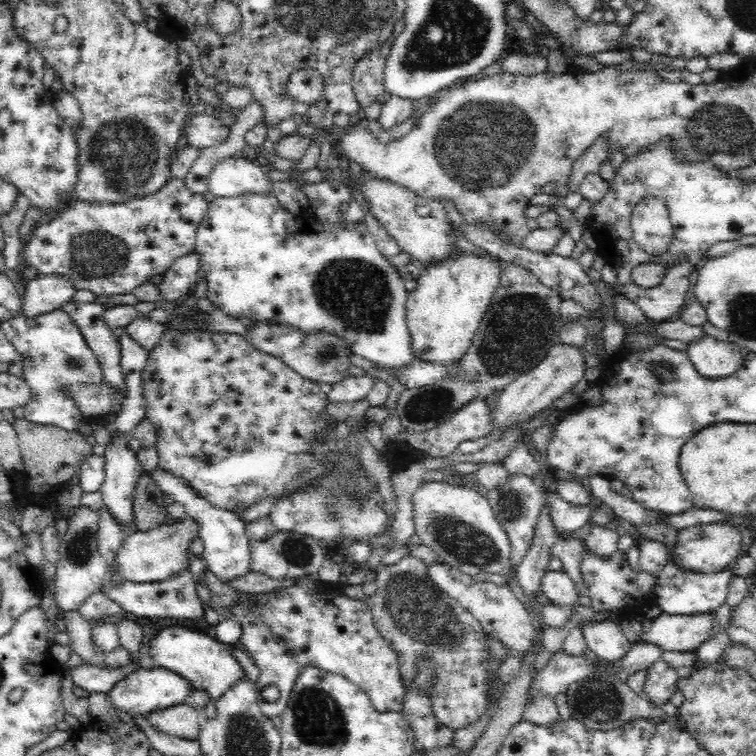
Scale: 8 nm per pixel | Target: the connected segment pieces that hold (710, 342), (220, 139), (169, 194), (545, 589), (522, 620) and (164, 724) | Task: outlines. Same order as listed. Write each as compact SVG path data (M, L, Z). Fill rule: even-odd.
M711 335L687 344L686 353L696 370L709 379L723 379L736 372L746 356L732 342L720 341Z
M204 111L194 112L185 128L185 142L188 142L188 146L205 149L222 144L230 133L230 127L226 127L220 118L214 118Z
M174 176L166 181L166 184L154 192L153 195L140 197L139 199L129 200L126 204L85 204L84 201L76 198L73 200L72 208L68 208L64 214L50 218L46 224L41 224L32 230L32 234L28 235L22 242L23 244L23 260L26 267L33 267L37 270L38 275L44 274L63 274L67 276L77 290L89 290L93 292L96 297L102 295L112 294L128 294L132 292L136 286L144 284L148 281L150 276L154 274L164 274L180 257L186 256L195 250L196 231L198 225L204 217L208 215L209 203L201 194L196 194L190 191L184 182L184 179L179 179Z
M563 570L548 571L542 580L541 591L552 604L567 609L579 604L577 584Z
M442 562L429 565L428 574L440 590L473 614L485 633L501 640L512 650L512 654L530 650L532 640L536 640L536 633L530 623L528 610L523 605L524 601L515 589L506 584L497 586L490 581L476 581L473 576Z
M189 702L176 704L146 716L146 721L158 732L181 739L196 740L199 735L201 712Z

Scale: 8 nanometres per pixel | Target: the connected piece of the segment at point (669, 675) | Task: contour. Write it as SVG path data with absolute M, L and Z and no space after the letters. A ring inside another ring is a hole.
M660 659L647 668L644 693L648 700L658 706L670 703L672 694L677 690L678 673L666 661Z

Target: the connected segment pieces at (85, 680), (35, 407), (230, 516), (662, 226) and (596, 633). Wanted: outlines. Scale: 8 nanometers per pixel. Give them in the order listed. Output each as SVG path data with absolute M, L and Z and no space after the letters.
M83 663L69 670L70 679L74 687L82 688L88 693L108 693L124 676L135 672L136 665L128 663L121 669L112 669L106 666L96 666L90 663Z
M60 309L34 318L26 318L21 314L12 316L10 320L1 321L1 327L22 356L21 377L35 396L23 407L24 419L33 424L60 427L68 432L78 431L79 423L86 419L79 414L74 400L58 390L74 382L100 384L104 381L96 354L82 340L78 327Z
M160 464L148 475L165 495L172 498L172 502L182 504L186 512L185 516L190 517L192 522L198 525L198 538L204 543L202 557L206 560L210 572L218 580L229 584L231 580L240 578L251 571L252 559L249 548L251 542L246 535L245 522L236 513L218 508L206 499L202 499L196 490L190 487L190 484L186 483L184 479L172 475L166 469L160 469Z
M646 194L633 209L631 227L635 243L648 254L664 254L672 242L670 211L663 198Z
M591 617L580 623L590 655L605 664L619 663L634 646L634 642L630 642L624 636L615 620L600 624Z

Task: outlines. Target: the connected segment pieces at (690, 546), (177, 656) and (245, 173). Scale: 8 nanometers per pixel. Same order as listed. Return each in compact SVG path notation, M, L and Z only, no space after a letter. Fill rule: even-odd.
M722 523L695 524L680 529L676 540L676 556L685 568L696 572L720 572L731 566L744 553L742 536L736 526Z
M168 627L154 634L146 642L146 646L148 648L144 650L150 654L155 666L184 677L190 687L206 691L213 701L245 676L243 668L231 654L232 647L210 637L207 633L188 628Z
M226 157L217 162L207 180L209 191L215 197L273 193L272 180L252 161L243 158Z

